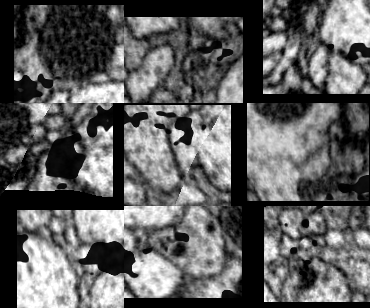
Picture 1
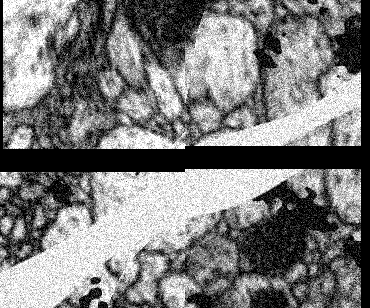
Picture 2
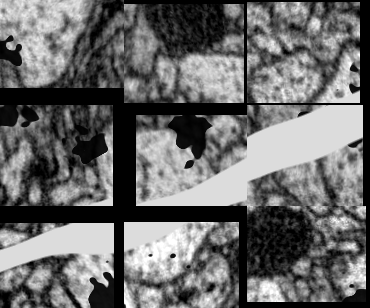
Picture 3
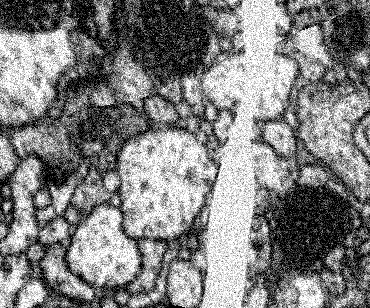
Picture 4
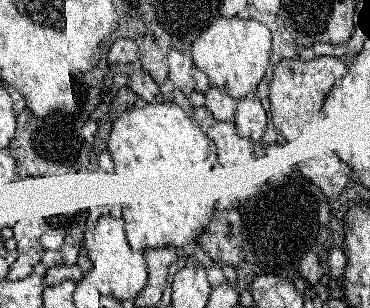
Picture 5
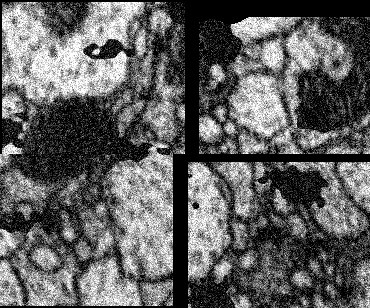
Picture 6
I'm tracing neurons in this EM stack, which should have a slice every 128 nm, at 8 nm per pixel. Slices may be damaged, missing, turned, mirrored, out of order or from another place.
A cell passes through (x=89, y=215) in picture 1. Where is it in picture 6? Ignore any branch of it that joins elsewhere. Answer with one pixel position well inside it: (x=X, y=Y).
(x=258, y=106)

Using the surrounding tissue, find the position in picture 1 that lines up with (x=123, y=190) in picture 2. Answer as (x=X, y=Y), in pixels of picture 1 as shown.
(x=30, y=307)

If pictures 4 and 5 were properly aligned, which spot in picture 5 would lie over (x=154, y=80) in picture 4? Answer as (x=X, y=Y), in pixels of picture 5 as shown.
(x=172, y=36)

